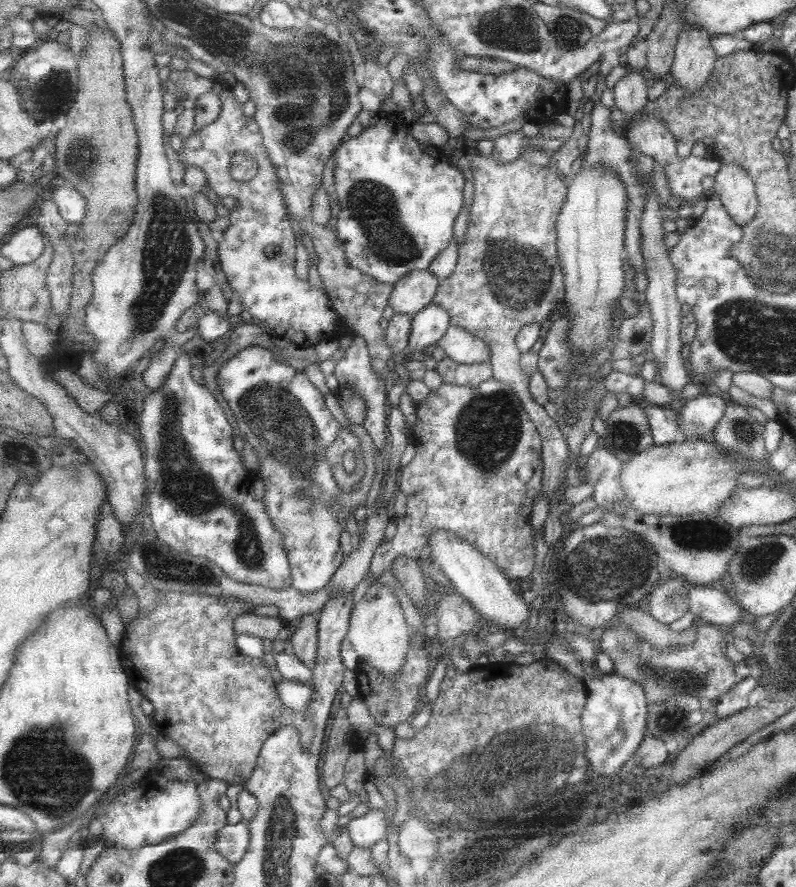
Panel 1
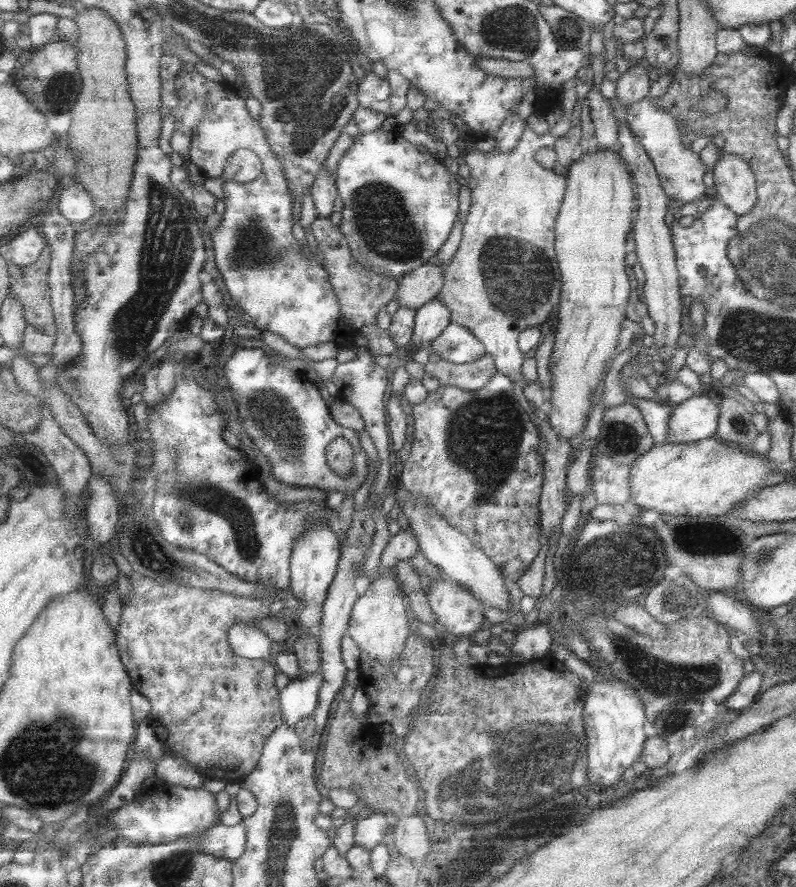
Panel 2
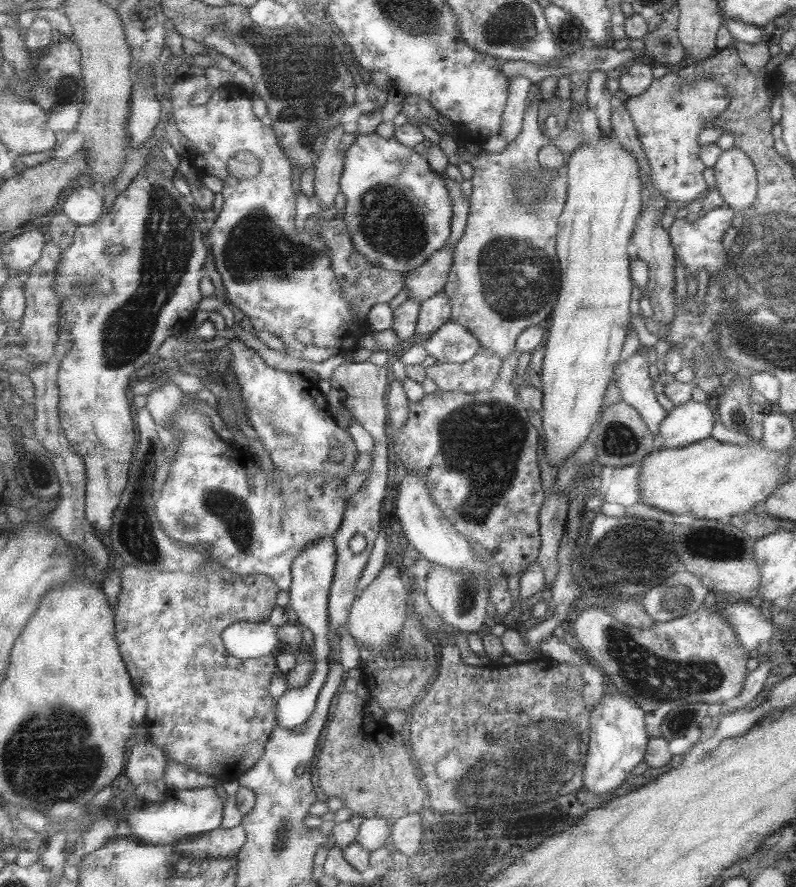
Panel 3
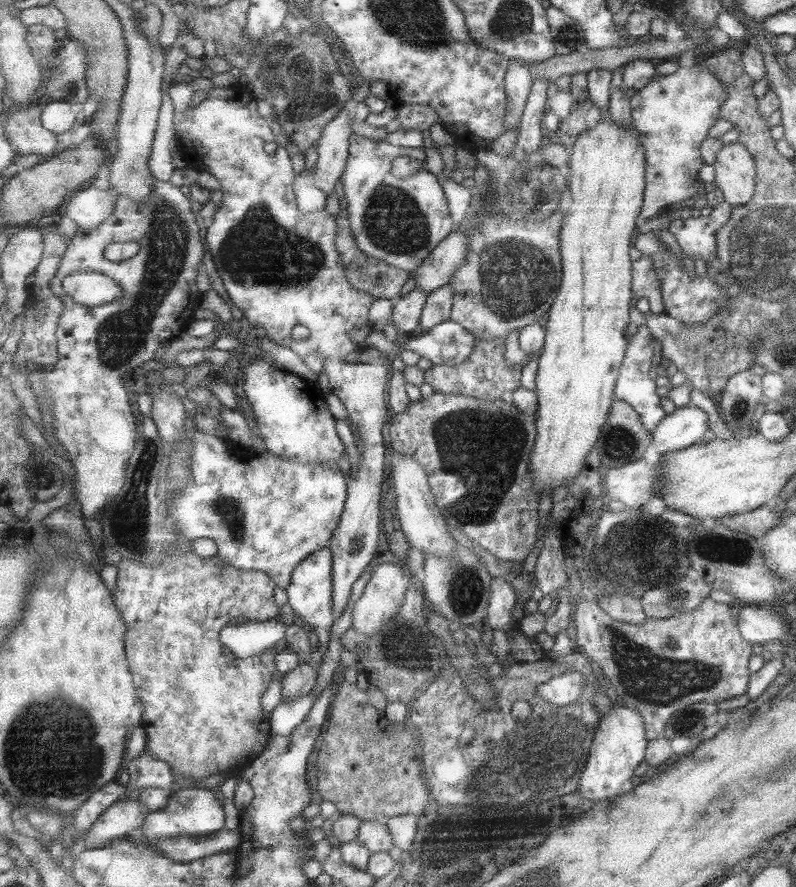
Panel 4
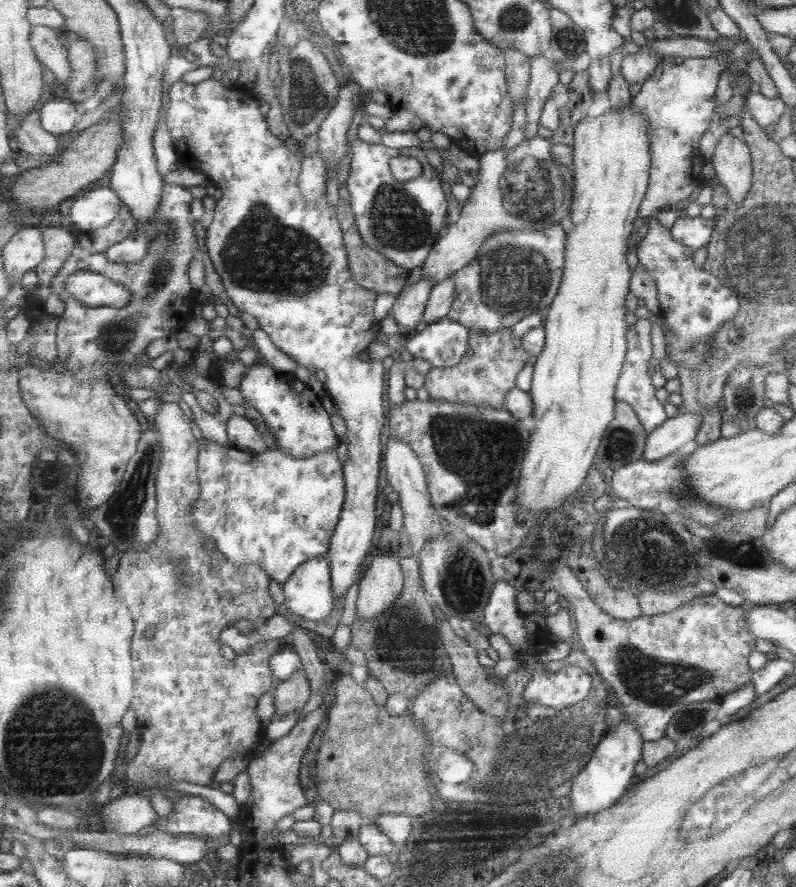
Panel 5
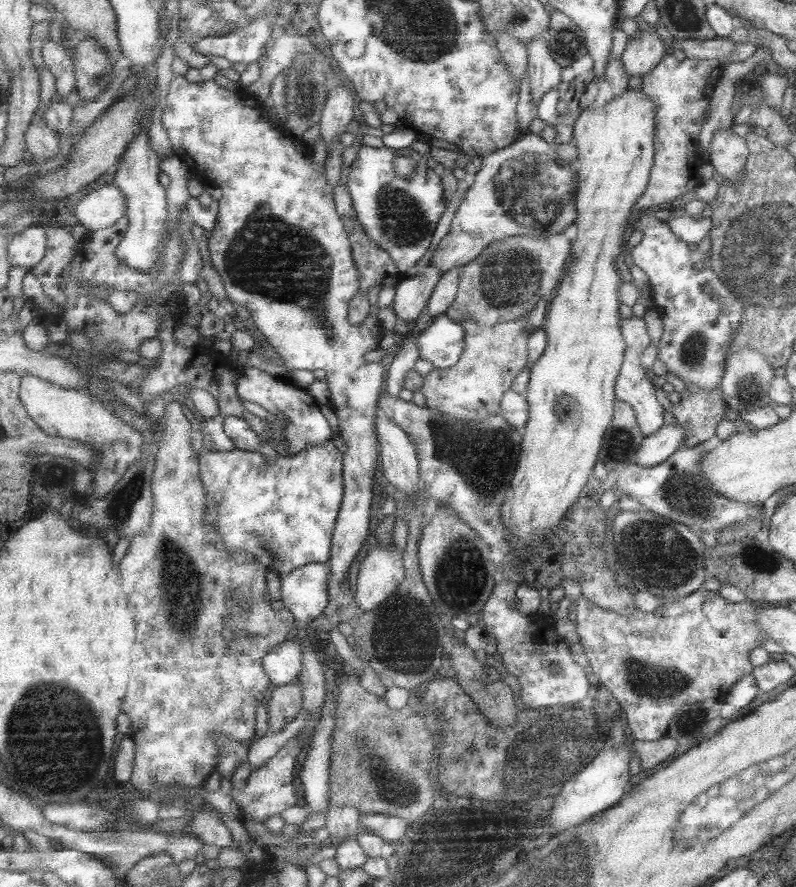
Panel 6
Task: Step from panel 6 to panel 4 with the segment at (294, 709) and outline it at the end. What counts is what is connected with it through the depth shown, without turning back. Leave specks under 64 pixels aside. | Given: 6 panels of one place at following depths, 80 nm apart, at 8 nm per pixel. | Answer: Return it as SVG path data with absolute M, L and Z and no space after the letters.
M301 662L301 664L287 673L282 678L282 701L292 701L305 696L315 688L318 683L318 666L313 662Z

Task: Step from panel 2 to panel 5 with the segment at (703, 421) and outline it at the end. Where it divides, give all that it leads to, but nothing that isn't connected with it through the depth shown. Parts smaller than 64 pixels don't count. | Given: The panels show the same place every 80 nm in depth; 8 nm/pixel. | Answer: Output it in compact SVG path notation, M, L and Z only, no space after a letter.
M677 413L648 436L643 460L655 462L696 440L702 425L699 413Z

